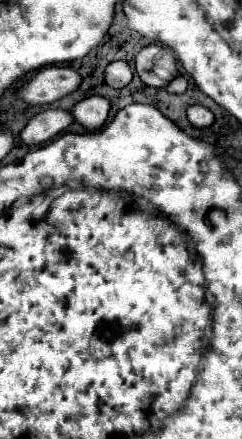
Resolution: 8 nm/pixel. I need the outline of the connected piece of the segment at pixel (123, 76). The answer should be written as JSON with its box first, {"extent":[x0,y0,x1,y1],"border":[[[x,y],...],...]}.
{"extent":[105,60,133,88],"border":[[[117,60],[117,62],[111,62],[105,70],[105,78],[107,78],[107,84],[111,88],[125,88],[131,78],[133,78],[133,72],[129,68],[129,64],[125,60]]]}

